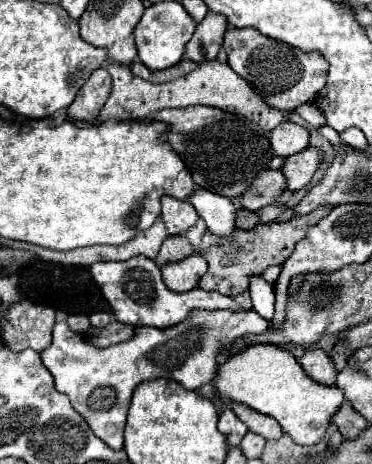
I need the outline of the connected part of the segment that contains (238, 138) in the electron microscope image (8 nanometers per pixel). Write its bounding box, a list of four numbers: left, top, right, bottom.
[153,106,273,200]

